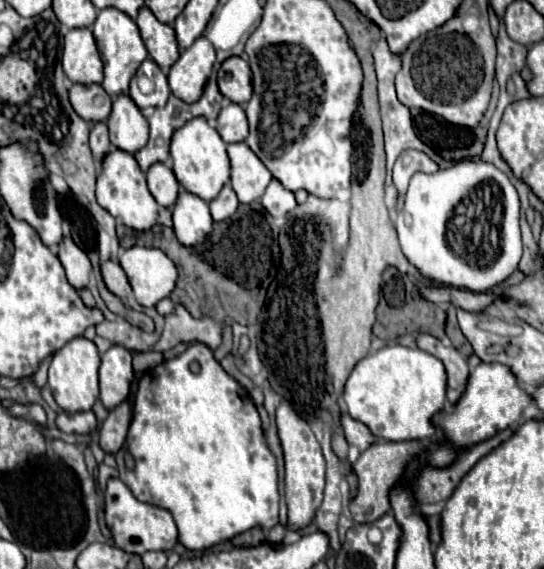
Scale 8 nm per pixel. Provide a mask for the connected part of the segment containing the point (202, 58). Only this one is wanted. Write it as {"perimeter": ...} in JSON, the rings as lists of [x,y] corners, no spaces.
{"perimeter":[[[200,36],[190,48],[186,48],[178,62],[170,68],[168,84],[174,96],[192,104],[196,102],[206,86],[216,60],[216,50],[206,36]]]}

